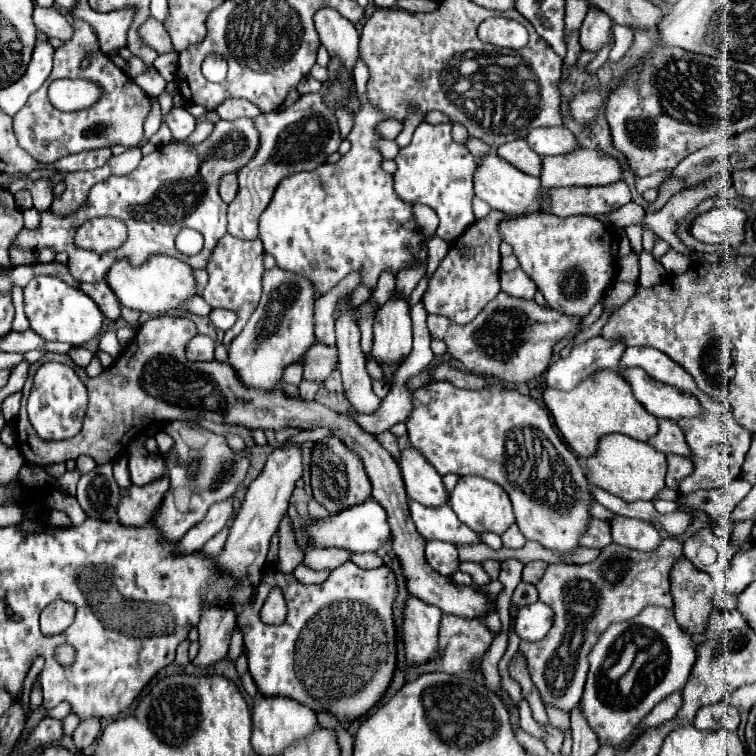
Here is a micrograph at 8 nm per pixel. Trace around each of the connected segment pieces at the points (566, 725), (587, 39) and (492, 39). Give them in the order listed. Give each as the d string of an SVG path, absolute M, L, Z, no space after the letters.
M546 706L546 712L548 712L548 722L550 722L554 728L558 728L558 730L566 736L568 730L570 730L570 714L564 712L564 710L548 708L548 706Z
M590 8L580 28L582 50L592 54L602 52L602 48L608 46L610 42L610 28L612 28L612 20L604 16L604 12L600 12L598 8Z
M488 18L478 26L478 38L482 42L520 50L528 44L528 32L516 20L506 18Z

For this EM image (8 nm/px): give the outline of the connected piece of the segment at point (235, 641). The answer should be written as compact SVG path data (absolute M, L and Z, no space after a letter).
M236 628L234 634L232 634L232 640L230 640L230 652L228 652L230 662L236 662L238 656L242 654L242 650L244 650L244 646L242 646L242 636L240 636L240 630Z

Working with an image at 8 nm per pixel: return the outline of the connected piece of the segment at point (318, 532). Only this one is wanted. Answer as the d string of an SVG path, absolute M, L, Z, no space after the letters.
M366 500L364 504L358 504L356 508L348 508L348 512L344 512L344 514L330 516L324 522L322 520L312 522L308 526L308 534L310 534L310 544L318 546L318 548L336 546L336 548L344 548L352 554L376 552L384 542L390 540L390 524L388 524L388 516L386 516L384 508L376 500Z

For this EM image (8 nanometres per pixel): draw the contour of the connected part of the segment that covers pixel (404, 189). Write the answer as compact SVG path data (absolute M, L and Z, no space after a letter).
M422 122L412 136L412 142L400 148L398 156L394 158L398 170L392 174L394 190L404 202L412 204L426 204L430 206L438 218L440 226L436 236L446 240L448 244L462 236L462 232L474 222L472 214L472 186L474 186L474 172L478 168L476 158L468 152L466 146L460 146L452 140L452 124L438 124L430 126Z

